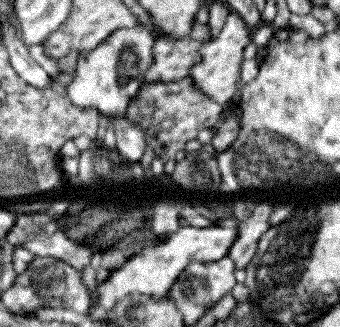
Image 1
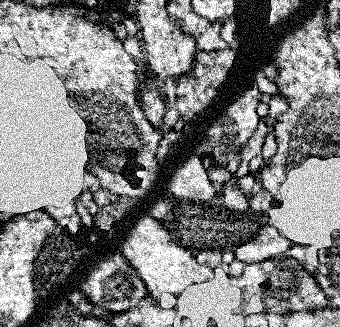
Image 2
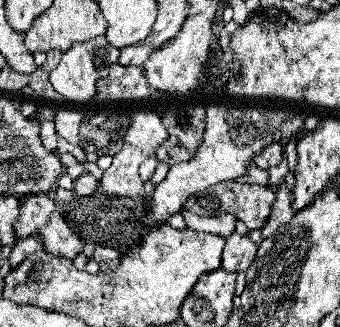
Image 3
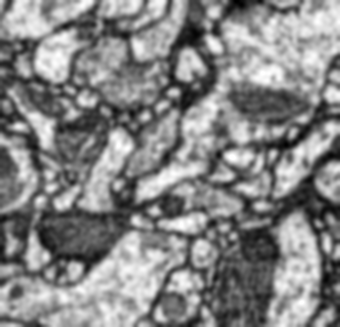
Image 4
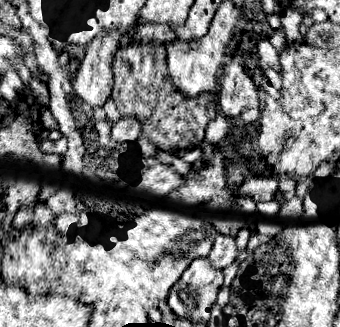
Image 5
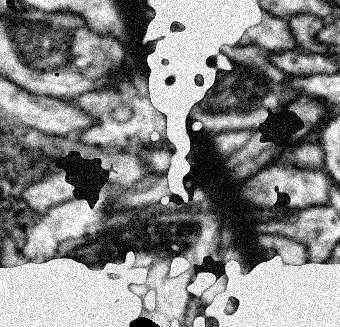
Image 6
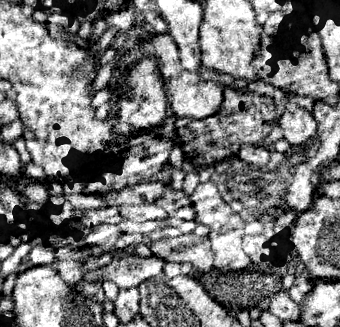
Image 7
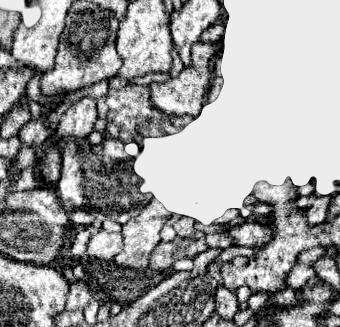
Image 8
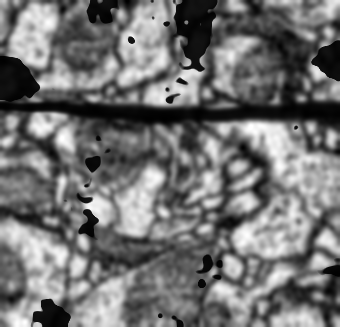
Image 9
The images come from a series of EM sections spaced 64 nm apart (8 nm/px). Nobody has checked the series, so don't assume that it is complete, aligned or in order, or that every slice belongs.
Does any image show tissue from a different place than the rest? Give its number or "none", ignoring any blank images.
6

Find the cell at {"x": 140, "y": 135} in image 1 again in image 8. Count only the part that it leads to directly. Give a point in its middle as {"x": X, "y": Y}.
{"x": 119, "y": 150}

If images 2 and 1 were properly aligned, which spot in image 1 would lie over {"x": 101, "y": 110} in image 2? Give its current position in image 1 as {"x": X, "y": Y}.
{"x": 273, "y": 152}

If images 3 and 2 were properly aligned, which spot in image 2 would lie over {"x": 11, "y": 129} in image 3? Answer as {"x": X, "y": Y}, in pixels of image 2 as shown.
{"x": 303, "y": 120}

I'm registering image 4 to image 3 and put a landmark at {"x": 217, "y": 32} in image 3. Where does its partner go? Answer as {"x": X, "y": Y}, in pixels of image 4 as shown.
{"x": 193, "y": 21}

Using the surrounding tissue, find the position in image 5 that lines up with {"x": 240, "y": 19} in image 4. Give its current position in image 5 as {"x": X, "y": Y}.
{"x": 288, "y": 57}

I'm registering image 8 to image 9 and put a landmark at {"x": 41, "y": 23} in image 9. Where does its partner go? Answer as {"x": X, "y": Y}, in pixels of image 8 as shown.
{"x": 47, "y": 21}

